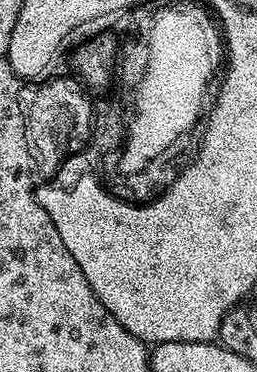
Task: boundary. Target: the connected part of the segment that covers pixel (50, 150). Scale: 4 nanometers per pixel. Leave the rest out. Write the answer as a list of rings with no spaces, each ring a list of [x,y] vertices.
[[[59,76],[28,82],[20,91],[20,109],[29,136],[30,150],[40,172],[42,169],[49,175],[58,172],[61,161],[86,148],[95,125],[95,107],[93,101],[91,105],[91,97],[83,84],[74,76]]]

